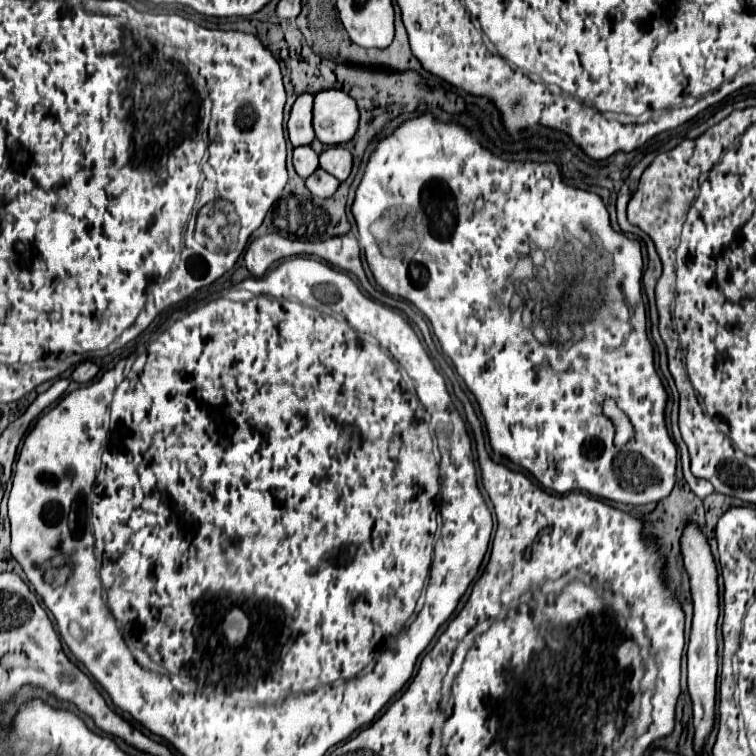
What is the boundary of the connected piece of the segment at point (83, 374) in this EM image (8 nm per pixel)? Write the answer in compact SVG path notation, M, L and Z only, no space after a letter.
M84 361L84 363L80 363L72 371L72 381L76 381L76 383L88 383L88 381L94 379L96 373L98 373L98 367L92 361Z

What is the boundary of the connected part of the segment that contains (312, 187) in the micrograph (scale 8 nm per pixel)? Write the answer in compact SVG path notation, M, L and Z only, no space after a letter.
M316 169L308 179L306 179L306 185L308 185L308 191L318 195L318 197L332 197L334 191L338 189L340 181L336 177L332 177L330 173L326 173L324 169Z

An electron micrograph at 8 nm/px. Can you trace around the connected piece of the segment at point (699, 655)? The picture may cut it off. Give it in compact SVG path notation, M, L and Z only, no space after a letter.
M686 521L682 537L680 537L680 553L684 559L684 567L690 577L690 589L694 599L694 621L692 621L692 633L688 643L688 691L694 705L694 747L696 751L702 749L704 739L712 731L714 723L714 695L716 695L716 651L718 651L718 639L716 639L716 621L718 621L718 583L716 583L716 563L714 555L710 551L710 543L706 535L702 533L700 525Z

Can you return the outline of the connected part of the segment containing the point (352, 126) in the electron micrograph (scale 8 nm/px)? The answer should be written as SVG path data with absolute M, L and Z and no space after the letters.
M328 89L314 95L312 127L316 139L326 145L346 143L358 127L356 101L340 89Z

